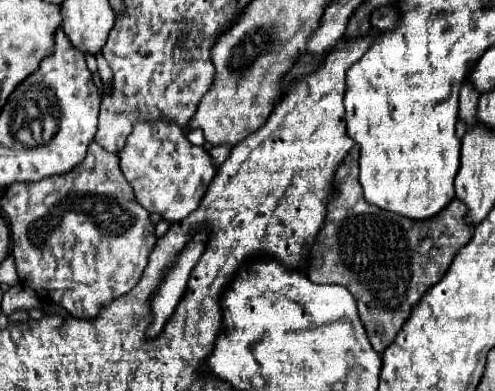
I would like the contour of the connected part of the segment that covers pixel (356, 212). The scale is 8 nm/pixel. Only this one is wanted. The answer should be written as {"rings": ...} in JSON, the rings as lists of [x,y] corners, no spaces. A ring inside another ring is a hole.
{"rings":[[[355,145],[335,173],[333,183],[339,197],[327,205],[325,225],[311,249],[307,277],[317,285],[339,283],[349,289],[367,337],[373,349],[381,353],[393,343],[417,301],[441,281],[455,253],[473,237],[475,229],[467,221],[467,205],[461,199],[453,199],[433,221],[409,221],[369,205],[359,185],[357,153],[359,147]],[[427,237],[433,239],[433,247],[421,255],[417,245]]]}

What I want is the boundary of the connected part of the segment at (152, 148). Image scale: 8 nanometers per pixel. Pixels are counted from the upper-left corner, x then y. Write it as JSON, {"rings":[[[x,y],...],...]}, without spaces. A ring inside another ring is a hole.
{"rings":[[[141,121],[119,153],[121,171],[133,187],[135,201],[149,213],[157,213],[167,223],[177,223],[189,217],[207,193],[209,181],[215,177],[211,157],[203,147],[187,141],[183,129],[171,121]]]}

